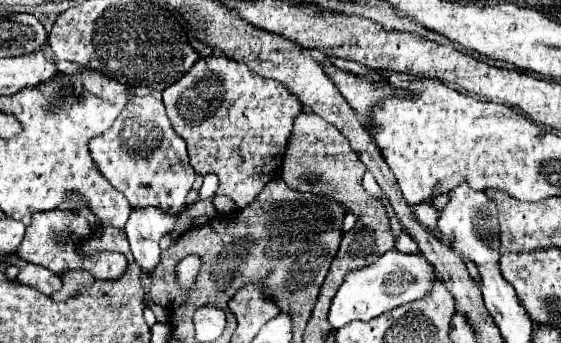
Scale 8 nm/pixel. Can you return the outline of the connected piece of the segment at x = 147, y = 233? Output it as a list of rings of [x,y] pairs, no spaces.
[[[158,207],[132,209],[124,229],[130,241],[134,259],[148,275],[154,271],[160,259],[158,241],[180,223],[180,217],[184,215],[184,211],[186,207],[182,207],[178,215],[170,215],[170,211],[158,211]]]

